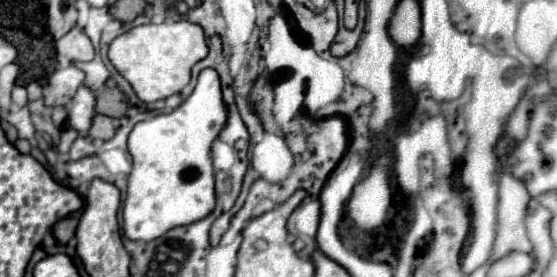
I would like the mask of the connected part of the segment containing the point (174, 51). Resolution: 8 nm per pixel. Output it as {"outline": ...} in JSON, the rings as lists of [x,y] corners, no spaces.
{"outline":[[[164,21],[134,27],[110,43],[108,59],[116,71],[132,85],[134,93],[144,103],[154,103],[180,93],[190,81],[190,69],[208,53],[202,27],[188,21]]]}

